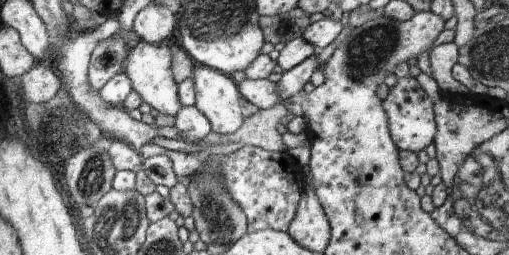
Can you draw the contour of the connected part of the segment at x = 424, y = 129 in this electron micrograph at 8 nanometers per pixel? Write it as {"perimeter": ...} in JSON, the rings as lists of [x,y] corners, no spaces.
{"perimeter":[[[415,77],[398,78],[397,84],[390,88],[387,98],[383,100],[383,110],[387,112],[391,138],[399,150],[419,153],[434,142],[436,136],[434,108],[435,104]]]}

